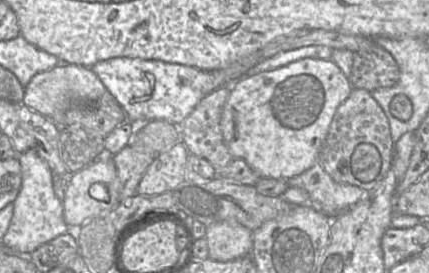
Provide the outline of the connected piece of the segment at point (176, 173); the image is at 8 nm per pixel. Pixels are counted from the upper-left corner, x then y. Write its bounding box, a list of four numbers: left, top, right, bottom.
[137,141,189,196]

